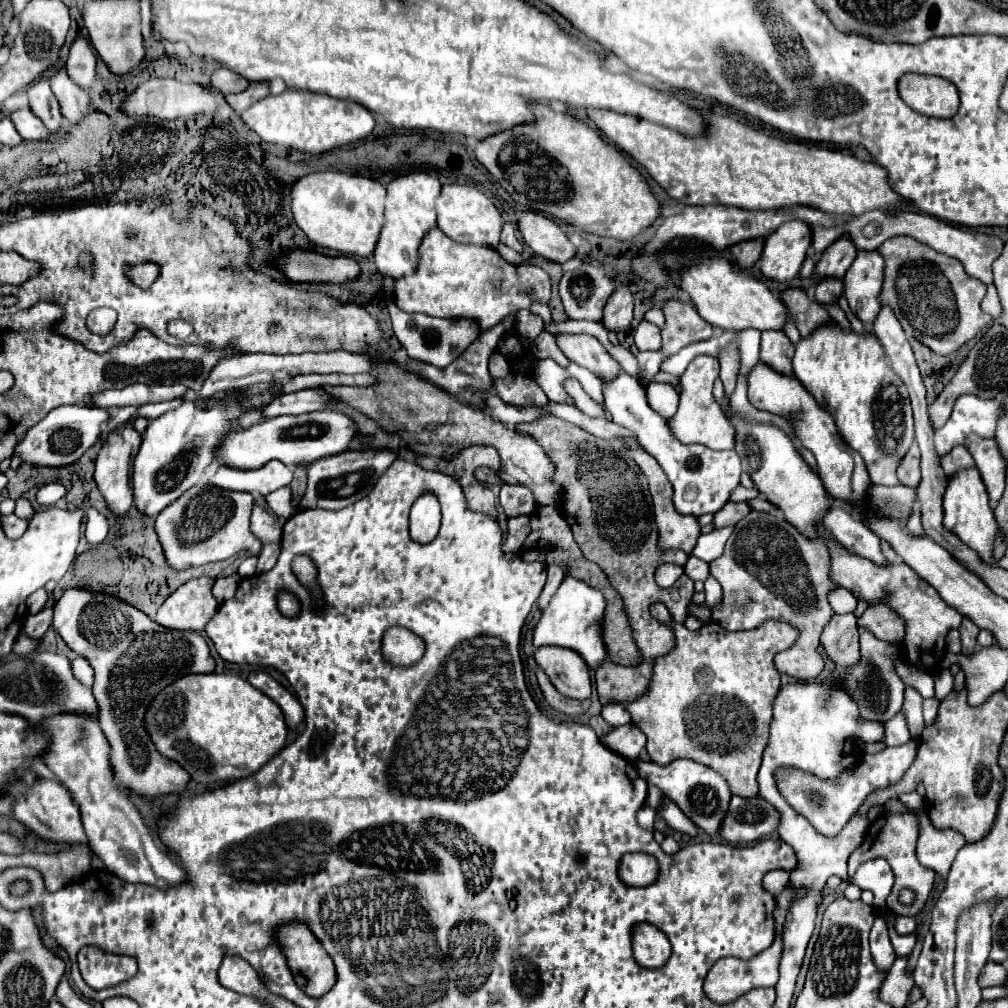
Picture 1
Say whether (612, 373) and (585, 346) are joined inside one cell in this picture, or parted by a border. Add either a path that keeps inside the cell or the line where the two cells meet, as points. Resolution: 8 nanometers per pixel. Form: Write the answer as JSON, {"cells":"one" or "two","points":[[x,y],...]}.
{"cells":"one","points":[[594,367]]}

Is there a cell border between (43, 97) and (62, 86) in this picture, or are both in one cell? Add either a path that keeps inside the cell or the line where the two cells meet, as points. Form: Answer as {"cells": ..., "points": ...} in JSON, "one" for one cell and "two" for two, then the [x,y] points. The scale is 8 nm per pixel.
{"cells":"two","points":[[49,79],[52,91],[54,92],[54,95],[56,96],[58,103],[60,104],[62,115],[65,117],[66,125]]}

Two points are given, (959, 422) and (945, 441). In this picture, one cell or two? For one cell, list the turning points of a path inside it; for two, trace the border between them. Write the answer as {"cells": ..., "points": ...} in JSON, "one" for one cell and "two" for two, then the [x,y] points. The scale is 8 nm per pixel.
{"cells":"one","points":[[954,432]]}

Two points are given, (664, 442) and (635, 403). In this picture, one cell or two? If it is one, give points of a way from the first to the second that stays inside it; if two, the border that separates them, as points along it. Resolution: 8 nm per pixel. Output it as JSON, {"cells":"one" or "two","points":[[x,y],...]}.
{"cells":"one","points":[[651,423]]}

